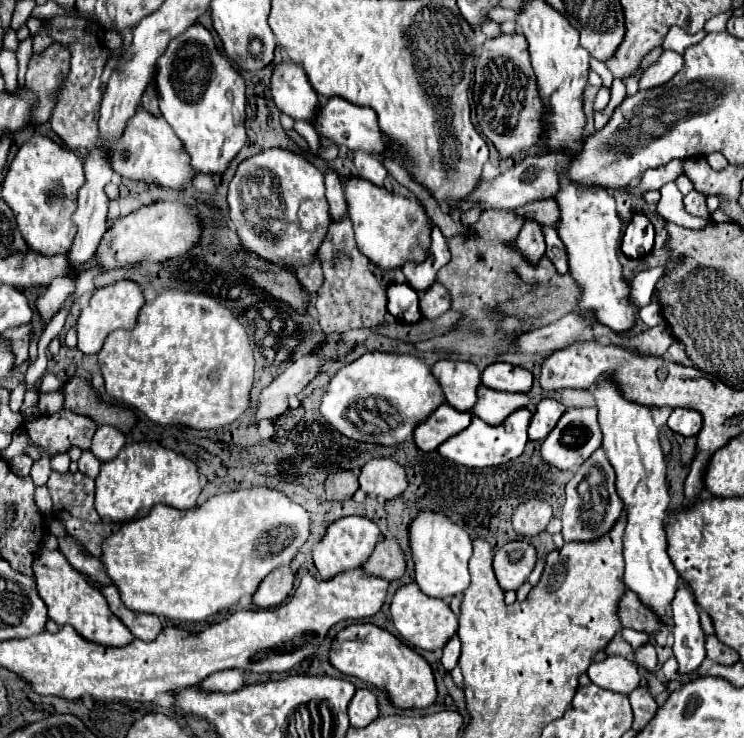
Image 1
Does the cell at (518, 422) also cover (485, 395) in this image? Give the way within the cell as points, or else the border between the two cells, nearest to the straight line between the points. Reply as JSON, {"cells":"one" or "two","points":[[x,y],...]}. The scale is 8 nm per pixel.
{"cells":"two","points":[[473,414],[476,414],[487,424],[501,425],[502,421],[506,420],[506,417],[518,412],[518,409],[532,407]]}

